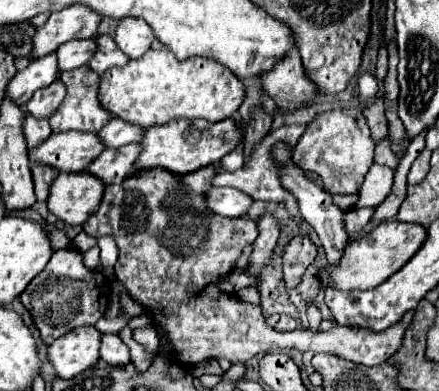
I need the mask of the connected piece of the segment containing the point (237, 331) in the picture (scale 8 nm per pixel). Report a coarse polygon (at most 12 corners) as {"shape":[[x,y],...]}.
{"shape":[[214,165],[108,185],[84,223],[180,363],[272,349],[380,365],[388,331],[280,333],[220,283],[250,219],[206,207]]}

